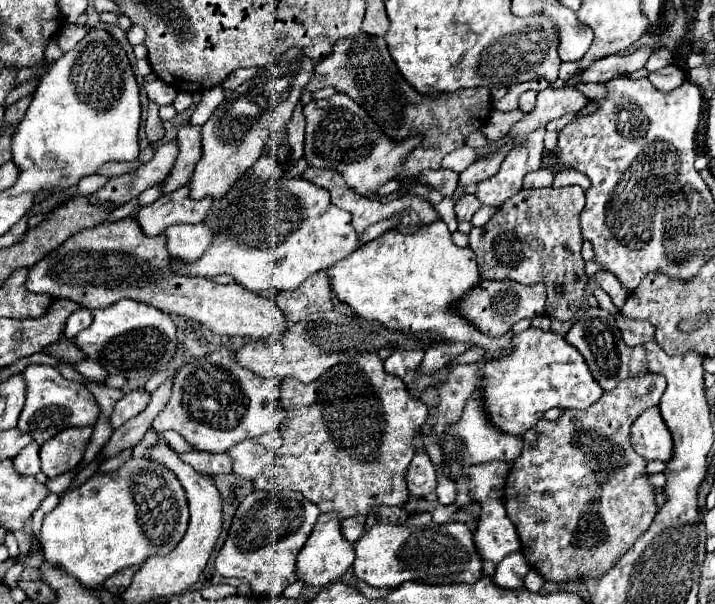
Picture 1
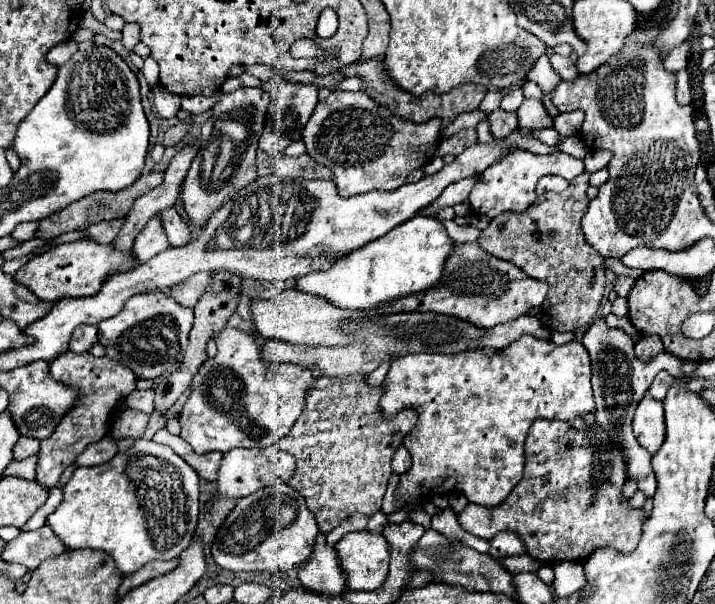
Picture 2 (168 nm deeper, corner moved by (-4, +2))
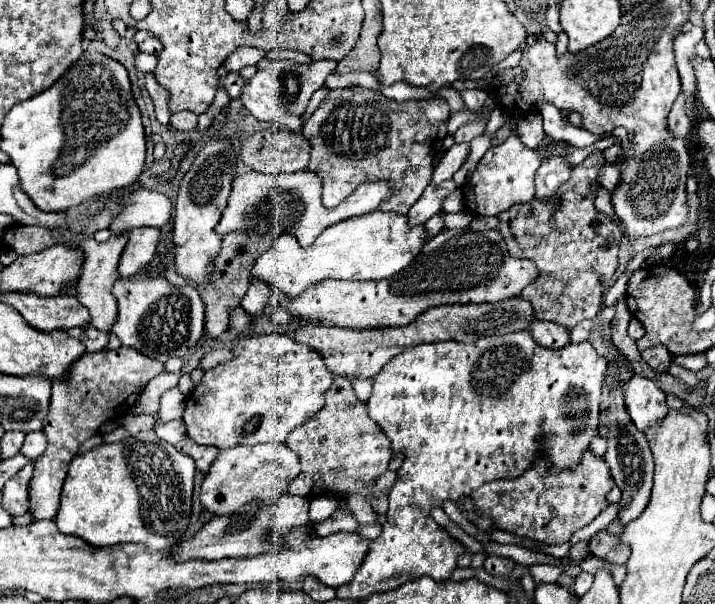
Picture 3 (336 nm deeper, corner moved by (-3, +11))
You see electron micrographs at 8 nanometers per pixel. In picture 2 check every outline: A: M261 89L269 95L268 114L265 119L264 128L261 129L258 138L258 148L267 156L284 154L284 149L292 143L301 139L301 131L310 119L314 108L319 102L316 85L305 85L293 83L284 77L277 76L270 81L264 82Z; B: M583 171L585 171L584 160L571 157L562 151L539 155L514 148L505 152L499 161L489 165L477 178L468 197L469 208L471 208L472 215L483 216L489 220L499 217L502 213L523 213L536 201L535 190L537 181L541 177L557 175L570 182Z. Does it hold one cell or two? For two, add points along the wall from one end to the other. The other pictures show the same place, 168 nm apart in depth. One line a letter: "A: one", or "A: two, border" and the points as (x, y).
A: one
B: one

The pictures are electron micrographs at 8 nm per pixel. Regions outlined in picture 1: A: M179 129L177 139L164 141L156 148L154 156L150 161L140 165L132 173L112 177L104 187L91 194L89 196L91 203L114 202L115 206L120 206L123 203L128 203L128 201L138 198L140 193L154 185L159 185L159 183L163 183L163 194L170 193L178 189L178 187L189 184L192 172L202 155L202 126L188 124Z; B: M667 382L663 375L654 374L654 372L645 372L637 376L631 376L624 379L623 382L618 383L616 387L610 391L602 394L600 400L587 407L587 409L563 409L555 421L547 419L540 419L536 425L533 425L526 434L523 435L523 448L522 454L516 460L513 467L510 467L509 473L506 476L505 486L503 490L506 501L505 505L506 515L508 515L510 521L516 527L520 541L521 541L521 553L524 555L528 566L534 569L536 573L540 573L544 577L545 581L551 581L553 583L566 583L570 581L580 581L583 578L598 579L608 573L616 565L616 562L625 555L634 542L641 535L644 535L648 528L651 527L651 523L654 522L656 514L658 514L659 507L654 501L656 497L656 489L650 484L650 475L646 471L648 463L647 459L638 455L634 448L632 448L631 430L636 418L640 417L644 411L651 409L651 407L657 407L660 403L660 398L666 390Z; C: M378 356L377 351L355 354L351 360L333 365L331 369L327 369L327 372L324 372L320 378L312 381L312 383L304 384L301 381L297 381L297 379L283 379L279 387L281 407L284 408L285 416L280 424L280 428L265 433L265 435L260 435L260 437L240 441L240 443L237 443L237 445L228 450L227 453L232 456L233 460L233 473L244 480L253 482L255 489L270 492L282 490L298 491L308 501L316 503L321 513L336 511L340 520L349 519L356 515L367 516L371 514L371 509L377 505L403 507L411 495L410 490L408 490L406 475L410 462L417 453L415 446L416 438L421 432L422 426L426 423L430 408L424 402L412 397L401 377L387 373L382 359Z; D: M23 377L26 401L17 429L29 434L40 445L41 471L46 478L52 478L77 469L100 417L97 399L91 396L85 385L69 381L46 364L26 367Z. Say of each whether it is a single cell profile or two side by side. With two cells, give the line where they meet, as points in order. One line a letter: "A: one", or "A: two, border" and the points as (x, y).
A: two, border (177, 139), (178, 154), (164, 182)
B: one
C: two, border (279, 429), (282, 439), (281, 445), (275, 451), (272, 463), (253, 482)
D: two, border (92, 427), (90, 425), (71, 426), (61, 430), (41, 446)

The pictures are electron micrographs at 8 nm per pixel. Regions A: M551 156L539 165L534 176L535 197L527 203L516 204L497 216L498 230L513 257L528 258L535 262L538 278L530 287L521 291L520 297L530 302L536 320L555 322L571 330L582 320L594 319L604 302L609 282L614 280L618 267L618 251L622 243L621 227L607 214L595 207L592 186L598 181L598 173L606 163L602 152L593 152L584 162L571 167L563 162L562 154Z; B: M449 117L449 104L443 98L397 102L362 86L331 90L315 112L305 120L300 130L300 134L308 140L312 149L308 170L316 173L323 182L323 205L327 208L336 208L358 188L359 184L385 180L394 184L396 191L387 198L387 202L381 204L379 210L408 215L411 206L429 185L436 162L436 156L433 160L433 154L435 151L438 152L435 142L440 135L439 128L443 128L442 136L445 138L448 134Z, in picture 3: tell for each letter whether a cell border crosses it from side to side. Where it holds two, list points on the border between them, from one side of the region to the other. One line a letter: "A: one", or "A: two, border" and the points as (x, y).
A: two, border (572, 167), (569, 176), (551, 196), (545, 198), (535, 197)
B: one

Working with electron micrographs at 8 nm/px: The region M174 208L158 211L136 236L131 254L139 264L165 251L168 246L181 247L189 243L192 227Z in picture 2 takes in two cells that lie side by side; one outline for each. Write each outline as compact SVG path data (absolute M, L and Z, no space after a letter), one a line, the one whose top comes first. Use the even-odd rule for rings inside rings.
M169 207L169 209L158 211L155 217L161 219L161 225L166 232L170 246L181 247L189 243L192 227L186 219L180 217L174 208Z
M154 216L136 236L131 254L139 264L142 264L161 251L168 249L168 246L170 246L169 239L167 239L166 232L162 228L161 219Z

